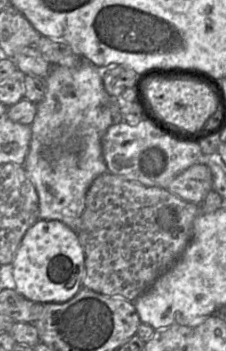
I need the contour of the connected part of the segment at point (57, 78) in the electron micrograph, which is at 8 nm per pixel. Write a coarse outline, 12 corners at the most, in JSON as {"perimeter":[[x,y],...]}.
{"perimeter":[[52,65],[24,169],[38,218],[77,232],[108,172],[101,70]]}

